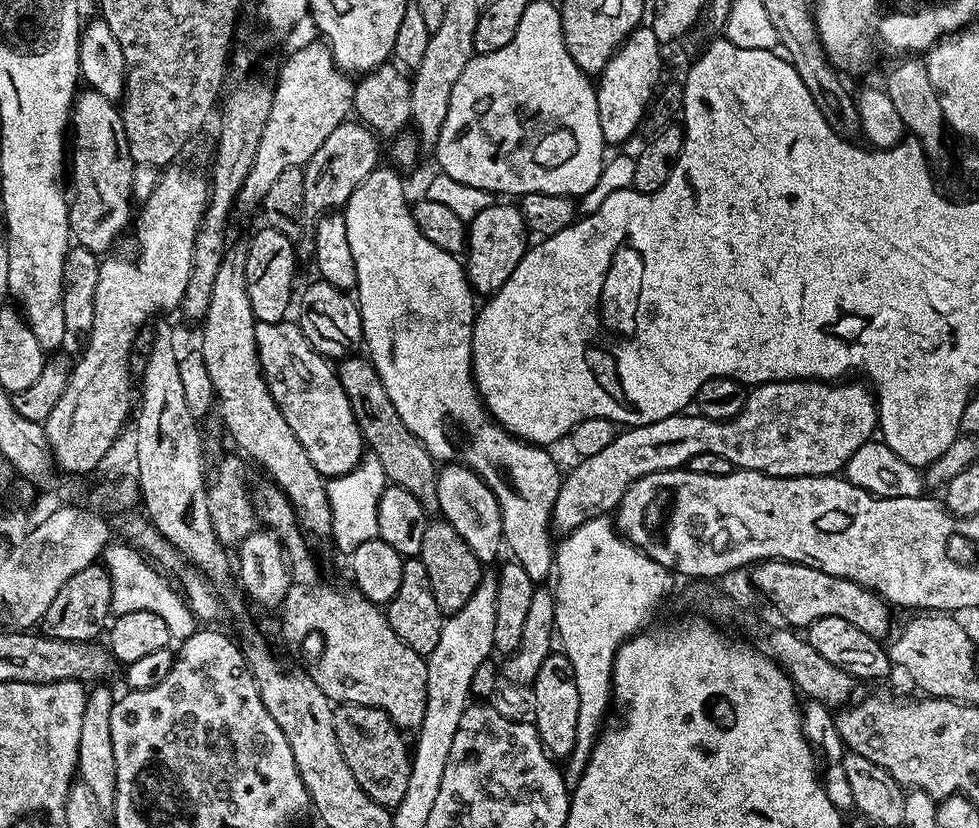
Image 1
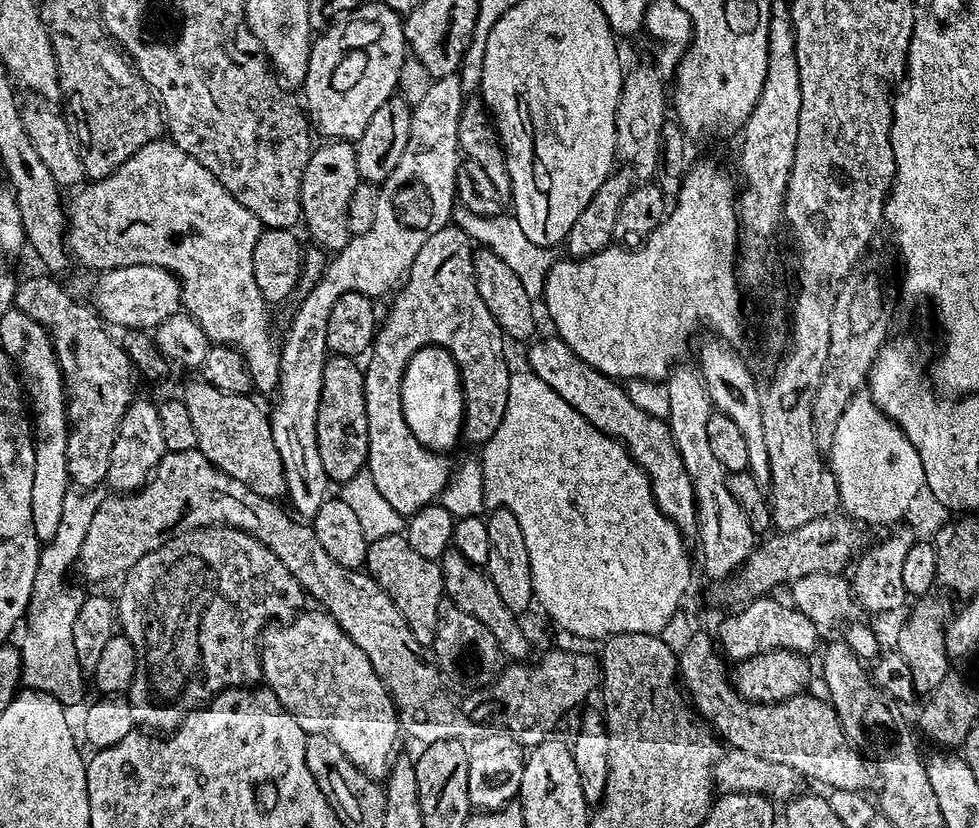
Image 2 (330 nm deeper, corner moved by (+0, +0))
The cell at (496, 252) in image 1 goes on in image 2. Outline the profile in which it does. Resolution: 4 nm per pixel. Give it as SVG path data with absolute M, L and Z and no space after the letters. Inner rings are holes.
M445 230L434 234L422 246L422 250L418 250L418 254L413 256L410 261L410 267L407 269L408 281L404 284L404 289L396 296L396 301L392 304L392 309L388 312L388 317L383 317L382 323L379 325L378 331L373 339L370 349L370 355L367 357L368 366L363 369L365 380L365 398L366 398L366 418L368 419L368 462L366 471L369 476L374 478L374 486L378 486L378 494L382 494L382 498L386 498L386 502L390 502L390 506L394 506L394 510L398 510L400 515L409 518L415 515L420 508L426 507L433 503L439 497L440 493L448 485L450 477L450 467L448 468L447 455L437 454L433 449L425 448L423 444L418 442L418 438L412 436L412 431L408 428L408 423L404 417L402 410L402 402L400 401L400 379L404 376L404 367L408 365L408 359L418 351L419 348L425 346L441 346L448 349L452 357L456 360L456 366L460 369L460 379L464 386L464 421L466 427L466 436L476 443L476 446L483 446L488 439L494 434L494 430L498 430L498 426L502 422L502 418L506 414L506 402L508 401L508 391L510 390L510 378L512 372L508 364L504 361L504 342L506 343L506 336L494 315L487 309L486 302L482 300L482 295L479 293L479 288L476 285L475 266L472 264L474 244L471 239L466 238L464 232L460 230Z

